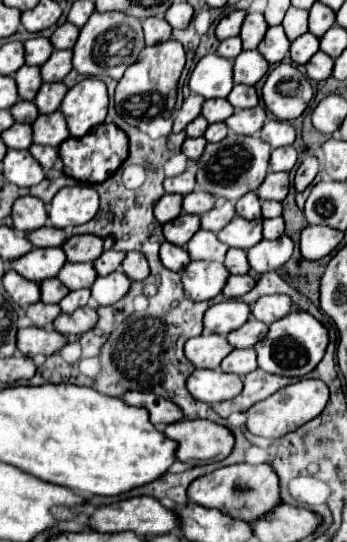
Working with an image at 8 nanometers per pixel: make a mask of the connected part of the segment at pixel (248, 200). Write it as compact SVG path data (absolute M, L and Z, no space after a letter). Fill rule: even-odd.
M246 193L244 197L240 197L236 203L236 213L244 219L260 217L260 199L256 197L256 193Z

